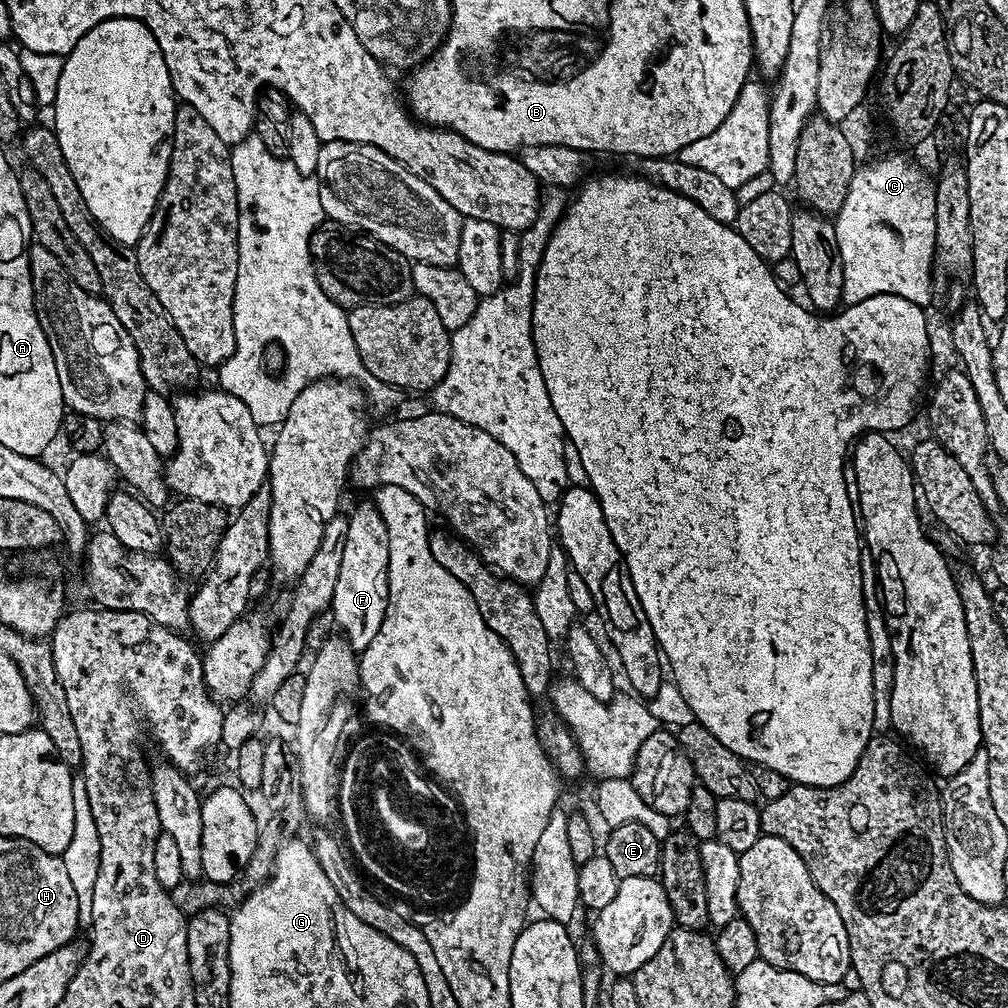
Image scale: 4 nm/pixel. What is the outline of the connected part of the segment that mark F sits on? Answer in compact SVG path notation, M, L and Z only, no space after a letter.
M368 500L349 513L341 569L330 609L335 627L339 627L337 629L357 654L370 646L385 620L389 604L388 570L389 531L375 503Z

